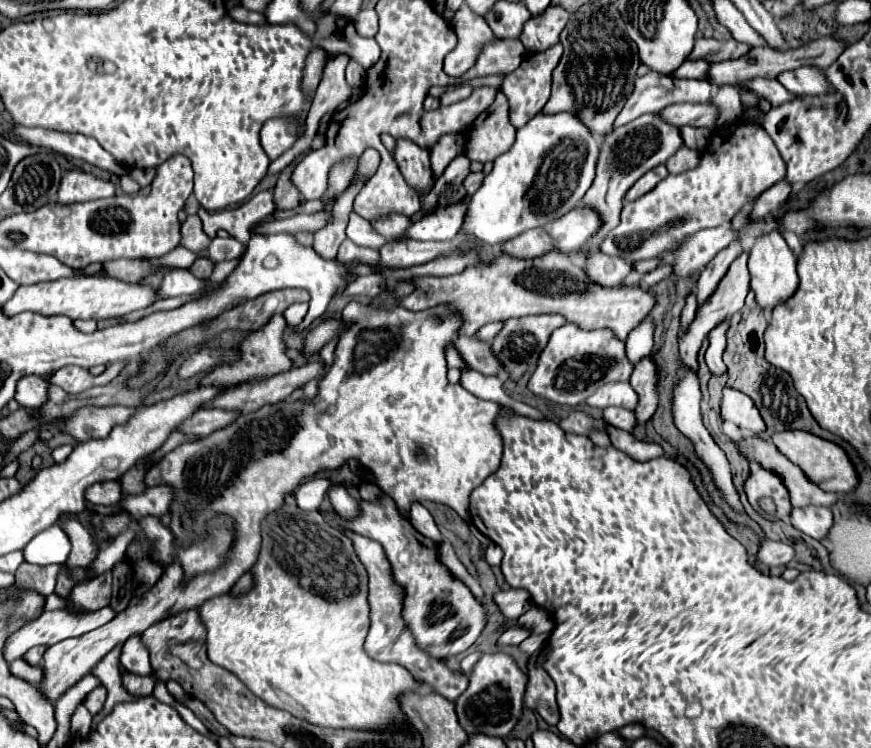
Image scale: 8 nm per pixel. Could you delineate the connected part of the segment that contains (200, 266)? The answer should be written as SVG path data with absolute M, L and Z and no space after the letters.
M200 258L200 260L194 262L194 266L190 268L190 272L192 272L196 278L210 278L212 268L214 268L214 262L210 262L210 260L206 260L206 258Z

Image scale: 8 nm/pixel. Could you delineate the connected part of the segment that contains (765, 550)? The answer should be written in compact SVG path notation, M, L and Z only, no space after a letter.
M766 540L758 552L758 558L768 566L786 566L794 560L794 548L784 542Z

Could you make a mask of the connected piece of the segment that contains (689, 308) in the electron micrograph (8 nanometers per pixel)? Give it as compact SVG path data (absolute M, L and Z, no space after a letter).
M690 296L686 300L686 308L684 308L682 316L680 316L680 330L686 330L692 324L694 316L696 316L696 300L694 300L694 296Z

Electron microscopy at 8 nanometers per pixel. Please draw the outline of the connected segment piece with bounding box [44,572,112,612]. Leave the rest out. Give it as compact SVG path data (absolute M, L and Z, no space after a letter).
M104 572L90 582L78 584L70 598L58 598L58 594L50 594L44 598L44 610L100 610L110 604L112 598L112 572Z

